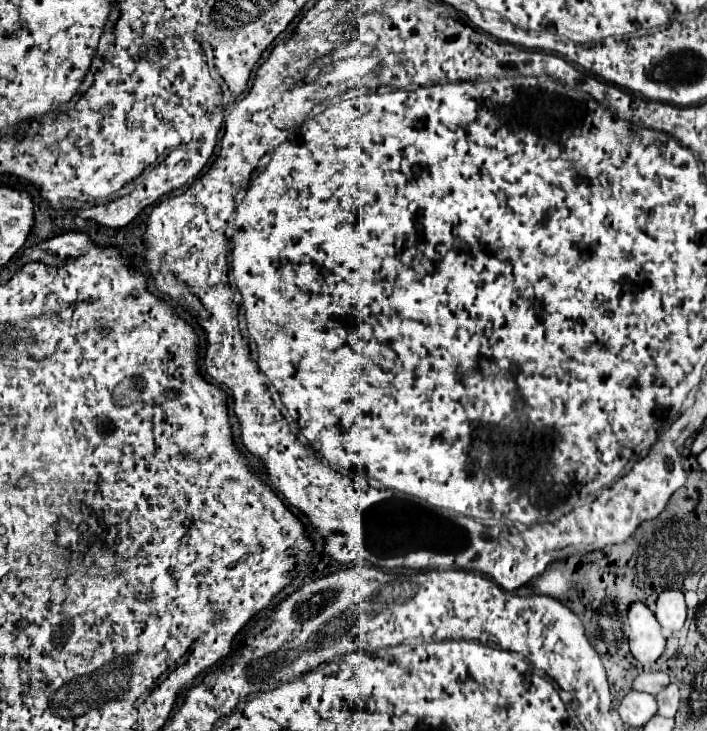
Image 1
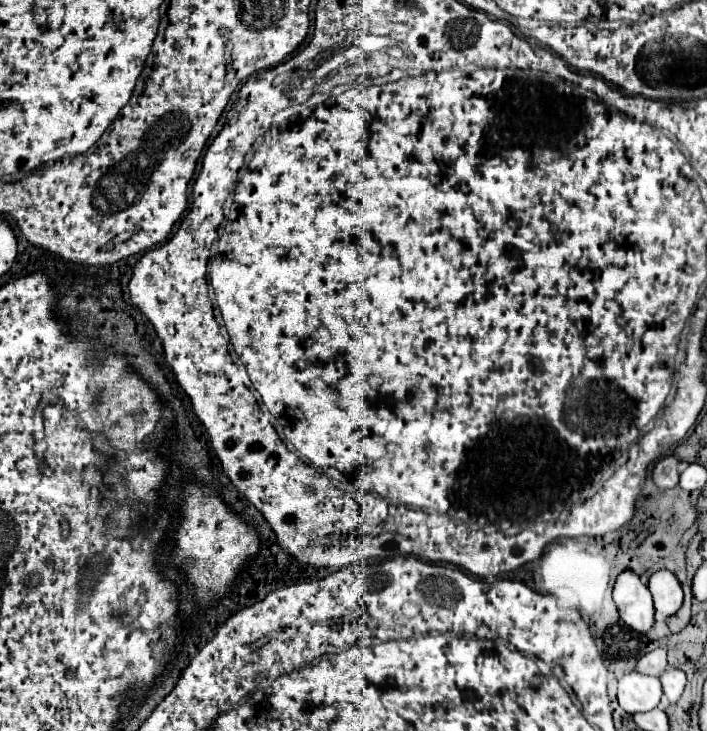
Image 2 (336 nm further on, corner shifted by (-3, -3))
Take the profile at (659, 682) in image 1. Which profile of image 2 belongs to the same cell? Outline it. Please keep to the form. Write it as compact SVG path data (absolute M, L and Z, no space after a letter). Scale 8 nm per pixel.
M657 648L649 654L645 654L639 662L637 668L641 674L651 674L651 676L661 676L661 672L667 670L667 652L663 648Z

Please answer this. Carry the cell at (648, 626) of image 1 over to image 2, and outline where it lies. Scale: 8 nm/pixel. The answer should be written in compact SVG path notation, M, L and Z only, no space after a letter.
M625 570L617 576L613 588L613 602L619 610L619 616L637 632L647 632L653 626L655 610L649 588L641 582L639 574Z

